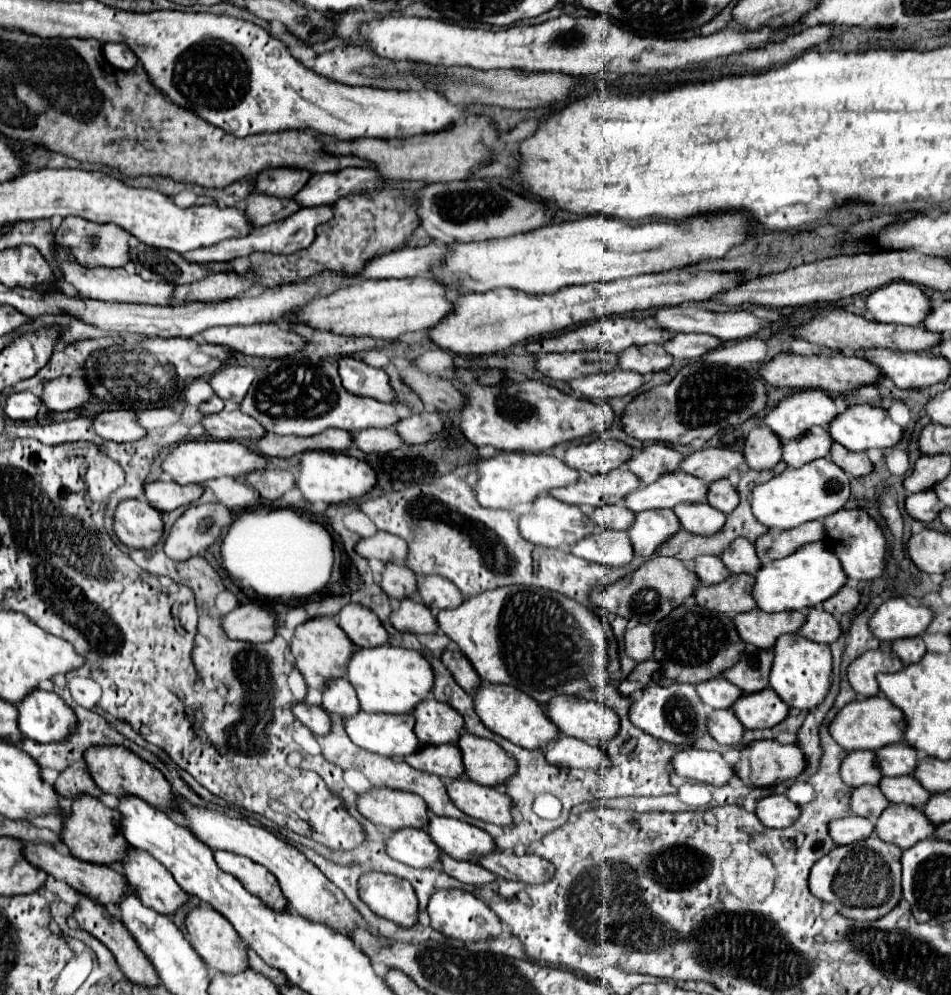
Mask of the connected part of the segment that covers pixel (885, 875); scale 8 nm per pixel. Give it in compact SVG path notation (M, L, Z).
M871 835L869 839L855 845L835 847L833 853L827 853L823 859L819 859L809 877L809 889L815 897L827 903L835 903L841 909L841 915L855 921L875 921L887 915L899 901L901 901L901 849L893 843L881 841L877 835Z

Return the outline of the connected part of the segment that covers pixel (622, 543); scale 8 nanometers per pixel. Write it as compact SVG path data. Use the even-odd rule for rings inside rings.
M607 529L603 533L593 533L591 537L581 539L579 543L571 547L571 553L581 559L595 561L595 563L609 565L609 567L627 565L635 557L633 545L629 541L629 533L607 531Z

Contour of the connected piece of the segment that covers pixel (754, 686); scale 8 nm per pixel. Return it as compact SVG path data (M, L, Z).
M747 647L737 665L723 673L725 679L743 689L743 693L755 693L769 687L769 669L773 665L773 651Z

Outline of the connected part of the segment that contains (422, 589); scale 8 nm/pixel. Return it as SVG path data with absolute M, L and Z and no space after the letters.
M427 575L425 581L419 583L419 597L433 613L453 609L463 603L461 591L449 579L437 575Z

